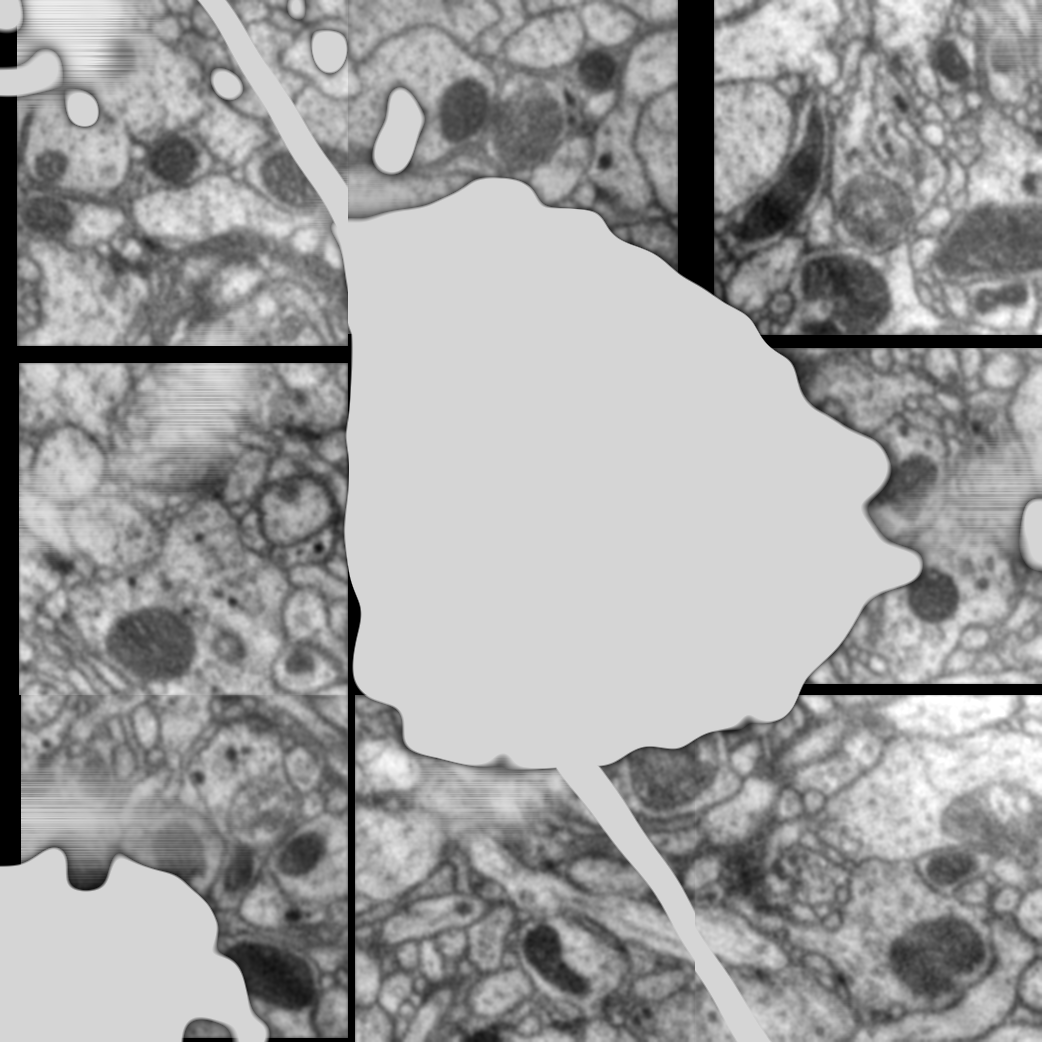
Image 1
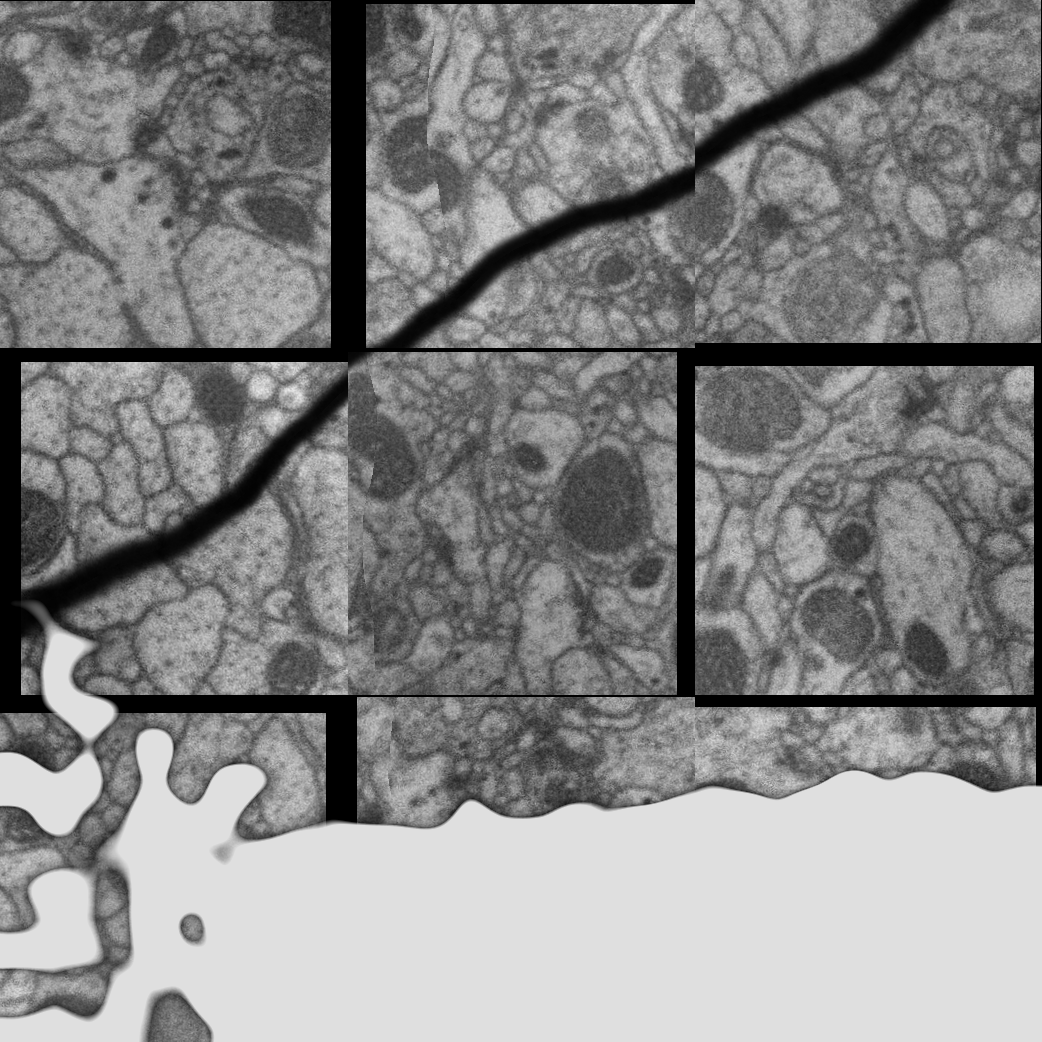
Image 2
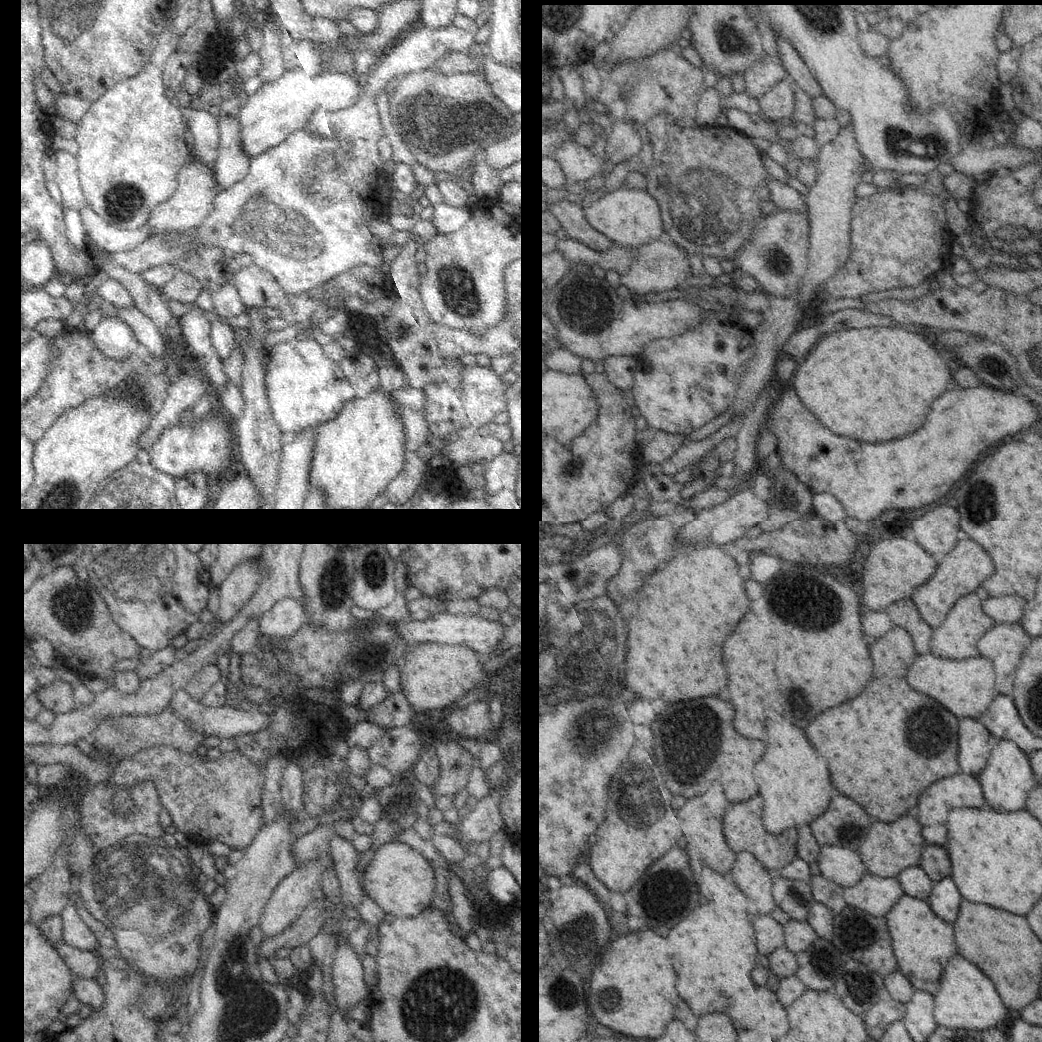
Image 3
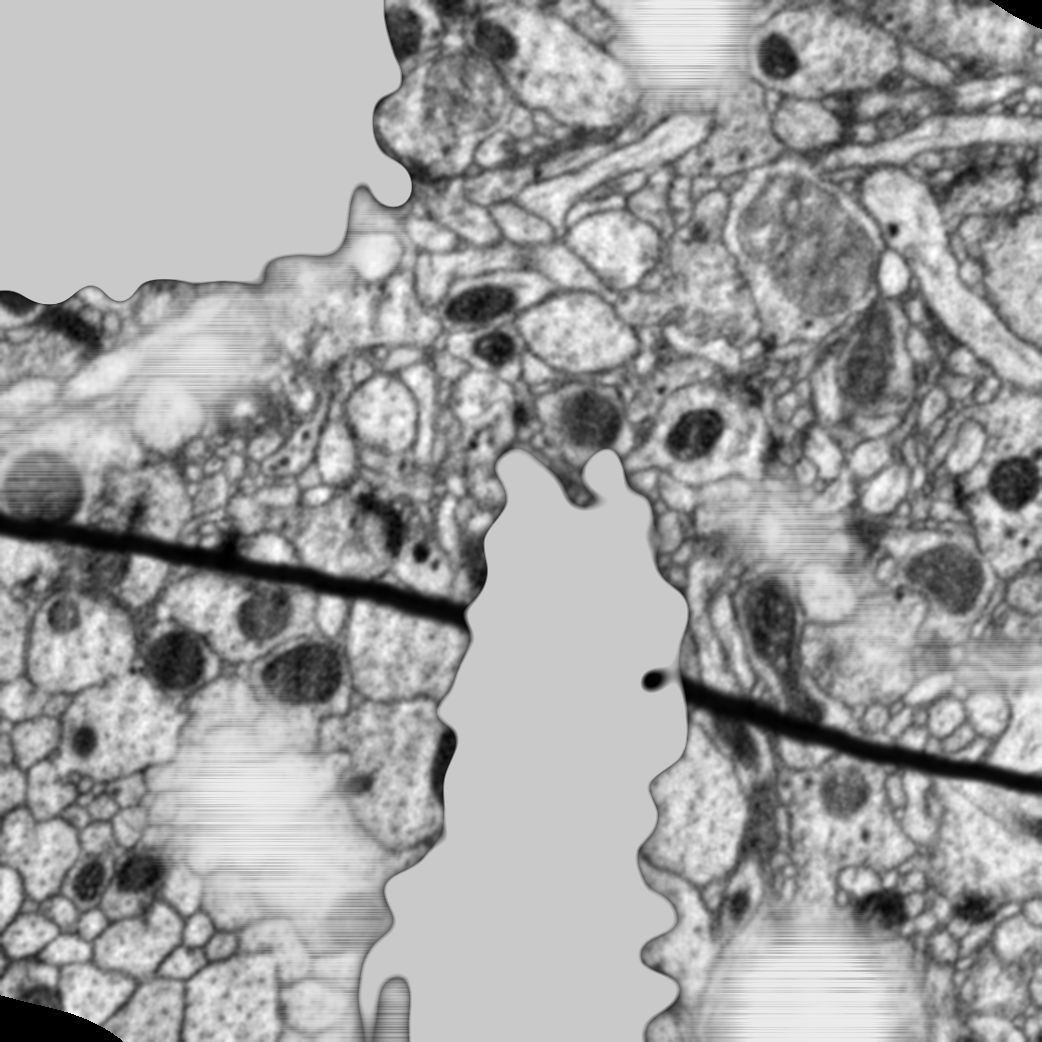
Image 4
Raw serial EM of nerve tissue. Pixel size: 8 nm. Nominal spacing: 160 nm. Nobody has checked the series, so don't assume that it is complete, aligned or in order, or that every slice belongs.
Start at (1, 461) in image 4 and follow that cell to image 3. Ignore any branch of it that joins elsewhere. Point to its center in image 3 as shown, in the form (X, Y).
(433, 993)

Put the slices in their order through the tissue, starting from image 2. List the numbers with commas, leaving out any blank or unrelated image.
2, 1, 4, 3

